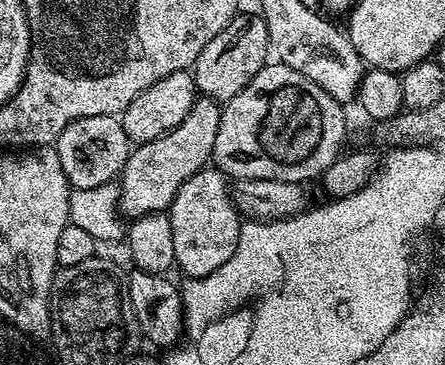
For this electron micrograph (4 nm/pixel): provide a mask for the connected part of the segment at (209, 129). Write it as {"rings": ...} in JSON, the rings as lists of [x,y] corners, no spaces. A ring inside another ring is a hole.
{"rings":[[[199,96],[192,111],[184,115],[184,123],[179,123],[177,127],[172,127],[172,131],[160,135],[160,139],[135,144],[122,169],[118,189],[119,210],[130,219],[150,213],[165,214],[183,183],[193,173],[198,173],[211,164],[221,119],[222,105],[210,97]]]}

